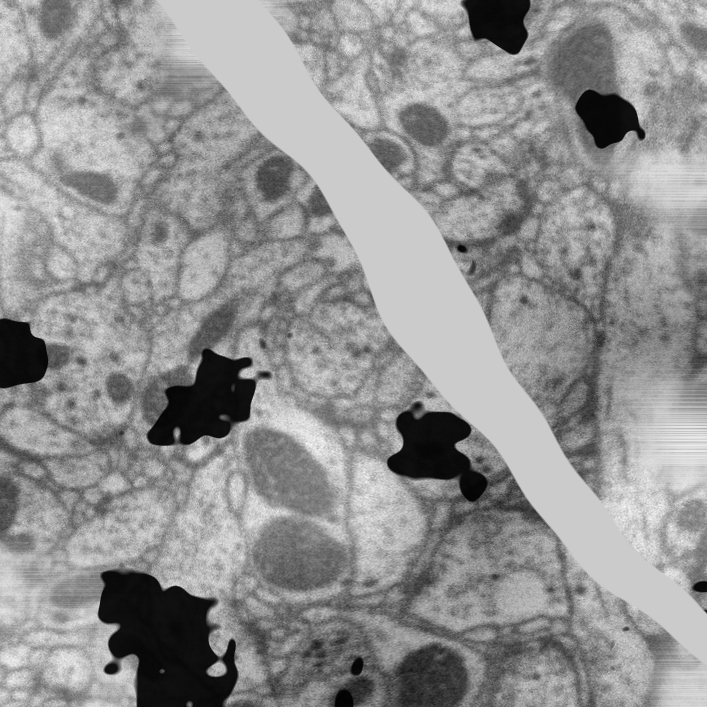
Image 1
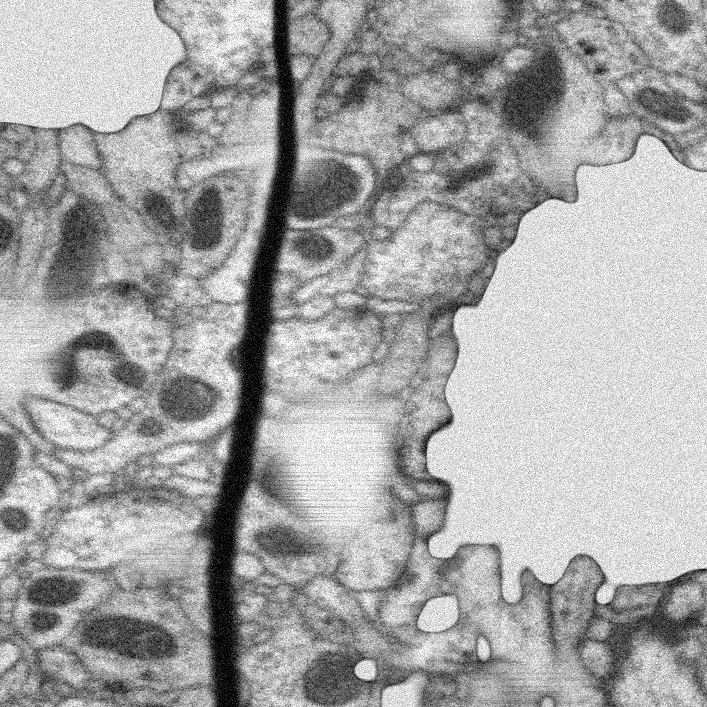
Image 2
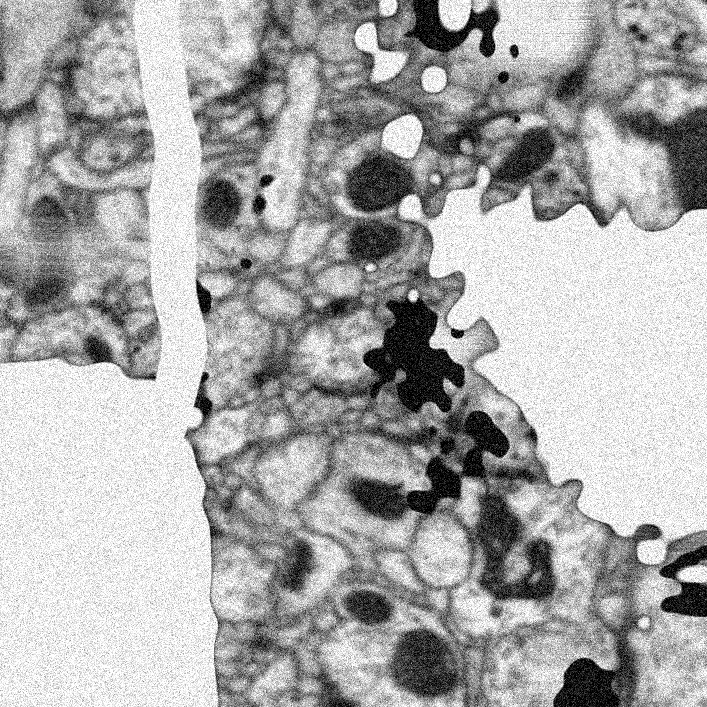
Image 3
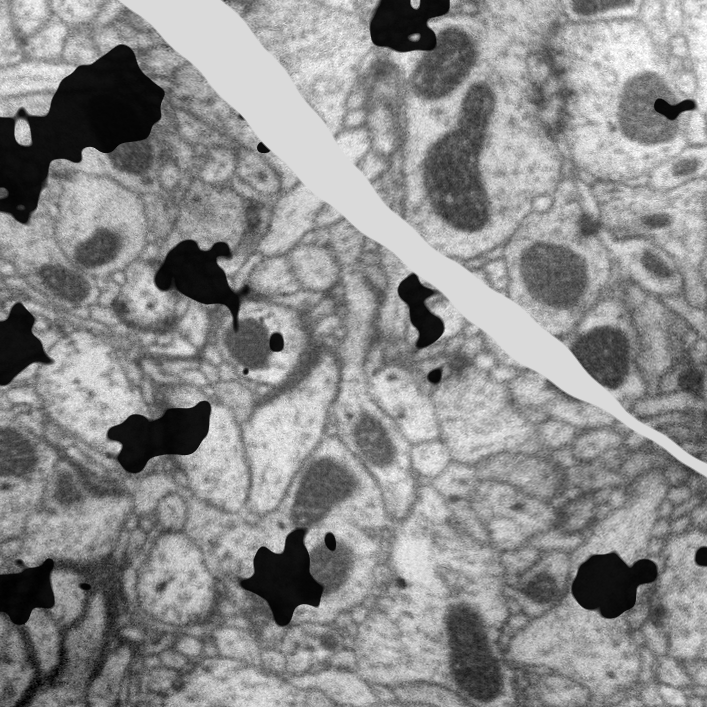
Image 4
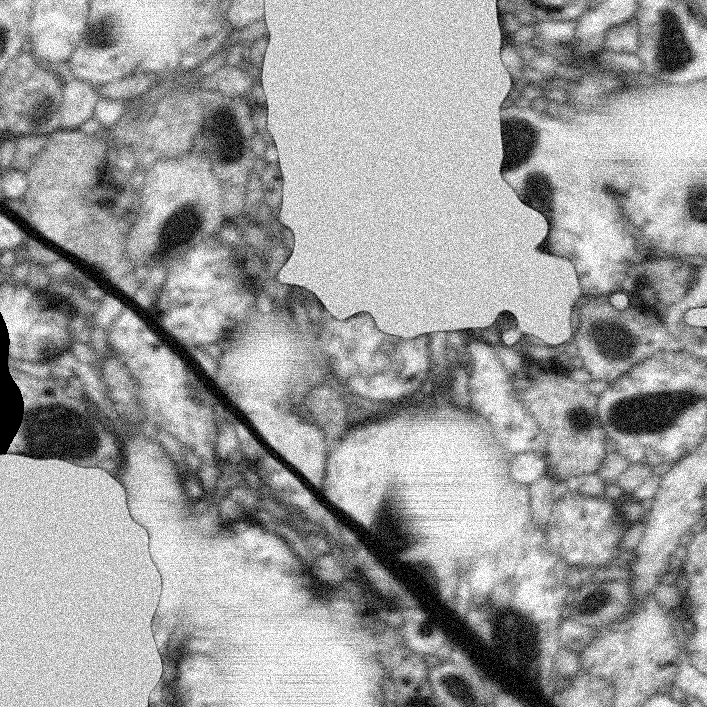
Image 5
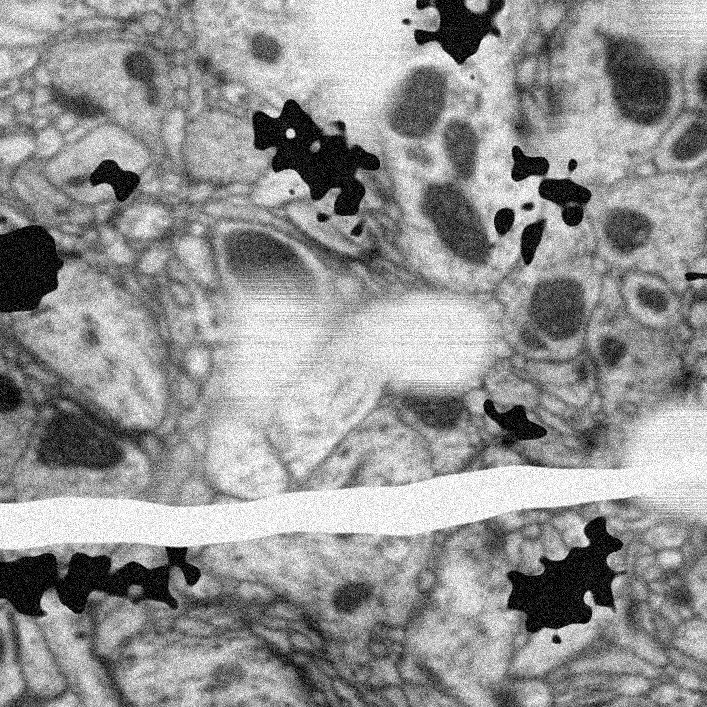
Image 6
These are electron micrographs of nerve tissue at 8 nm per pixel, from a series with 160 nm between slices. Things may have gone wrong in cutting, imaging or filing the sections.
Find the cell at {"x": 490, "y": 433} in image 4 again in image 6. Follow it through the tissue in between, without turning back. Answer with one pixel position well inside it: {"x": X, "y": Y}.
{"x": 505, "y": 389}

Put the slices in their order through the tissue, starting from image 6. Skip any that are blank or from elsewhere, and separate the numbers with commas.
6, 4, 5, 1, 2, 3

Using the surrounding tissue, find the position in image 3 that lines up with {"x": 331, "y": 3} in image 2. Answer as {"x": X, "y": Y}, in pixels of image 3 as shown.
{"x": 359, "y": 15}

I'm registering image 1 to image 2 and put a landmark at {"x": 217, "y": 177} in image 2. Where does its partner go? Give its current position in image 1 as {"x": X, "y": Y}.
{"x": 171, "y": 181}

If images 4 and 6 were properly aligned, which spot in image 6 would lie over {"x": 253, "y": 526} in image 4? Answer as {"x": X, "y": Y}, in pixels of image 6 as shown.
{"x": 286, "y": 541}

